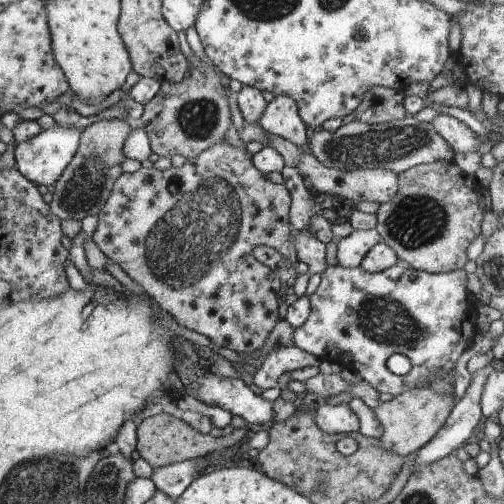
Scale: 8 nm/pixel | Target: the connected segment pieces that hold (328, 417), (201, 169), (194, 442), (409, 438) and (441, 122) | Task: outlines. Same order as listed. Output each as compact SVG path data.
M325 402L317 409L315 418L317 425L328 434L342 433L346 436L359 430L358 417L348 403L329 404Z
M224 140L188 159L182 167L122 173L97 214L93 240L104 256L138 282L179 325L204 334L216 346L249 355L263 347L280 320L278 299L282 287L278 272L266 268L258 258L254 258L252 250L256 246L270 246L296 260L295 238L289 221L290 207L288 187L264 178L242 149Z
M160 413L144 419L137 427L136 449L140 456L146 459L155 469L156 467L193 459L194 457L206 457L212 451L218 449L226 449L232 446L239 447L247 429L248 427L234 429L231 434L222 437L213 436L211 433L204 434L197 431L182 419L177 419L167 413Z
M424 386L405 390L391 400L380 403L374 410L377 421L383 426L381 447L402 458L418 452L444 426L453 404L454 392L439 393Z
M440 114L431 123L456 153L474 153L483 141L470 127L451 115Z

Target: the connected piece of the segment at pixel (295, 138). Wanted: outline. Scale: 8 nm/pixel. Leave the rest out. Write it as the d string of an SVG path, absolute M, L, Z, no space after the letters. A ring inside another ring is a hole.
M277 95L268 103L259 123L266 132L285 138L299 148L308 142L307 124L300 116L297 102L290 95Z

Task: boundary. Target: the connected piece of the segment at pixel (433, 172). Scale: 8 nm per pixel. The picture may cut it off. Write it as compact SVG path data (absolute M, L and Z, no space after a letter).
M440 159L431 163L424 163L421 165L414 165L401 173L397 173L399 187L396 194L389 200L384 201L378 208L377 213L377 223L375 229L380 233L381 240L384 241L394 252L397 254L397 258L408 264L417 271L426 271L429 273L449 273L452 271L457 271L464 268L464 264L468 262L468 257L466 257L466 248L469 244L481 234L480 225L483 219L483 211L480 208L480 188L481 184L476 181L473 175L469 175L461 170L453 161L446 159Z

